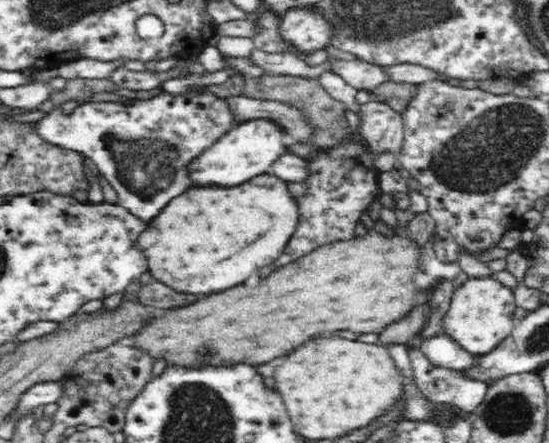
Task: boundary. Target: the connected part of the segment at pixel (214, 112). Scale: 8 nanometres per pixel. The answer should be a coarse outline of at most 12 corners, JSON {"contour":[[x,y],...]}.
{"contour":[[197,87],[57,107],[47,142],[91,158],[145,222],[236,124]]}

